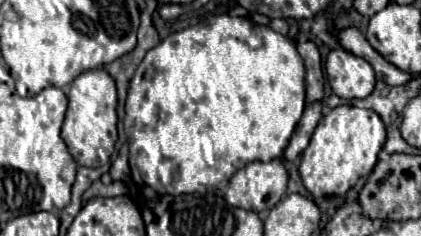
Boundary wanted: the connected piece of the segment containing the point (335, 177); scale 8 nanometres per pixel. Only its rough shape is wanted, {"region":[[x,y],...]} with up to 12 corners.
{"region":[[338,106],[302,152],[314,198],[370,176],[386,128],[376,112]]}

